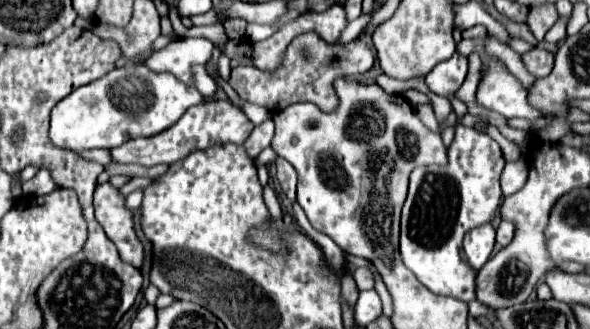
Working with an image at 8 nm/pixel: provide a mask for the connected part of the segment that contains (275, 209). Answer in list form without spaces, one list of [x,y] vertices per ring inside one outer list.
[[[270,186],[264,188],[264,202],[266,202],[266,208],[268,208],[268,212],[270,212],[272,216],[282,218],[282,210],[280,210],[278,198],[276,198],[276,194],[274,194],[274,190],[272,190]]]

